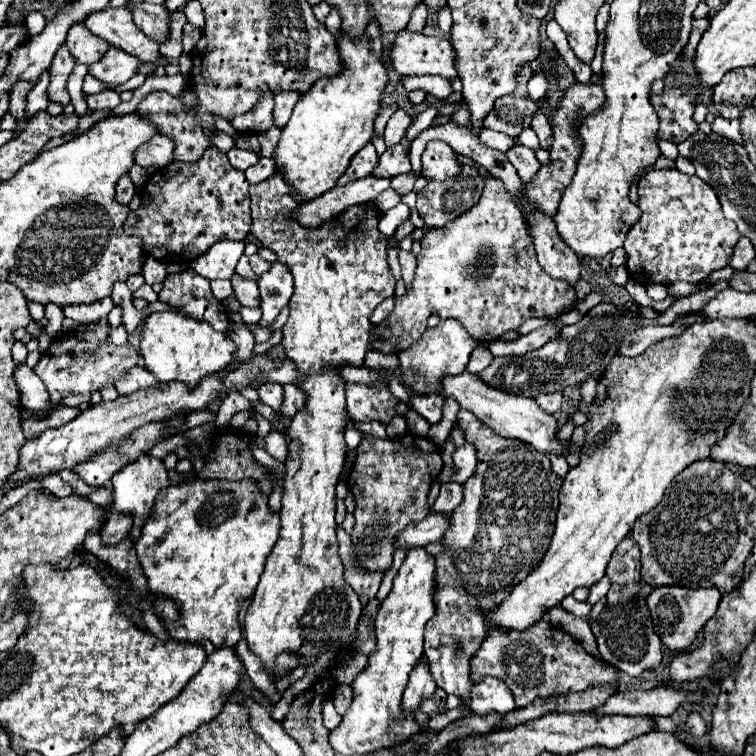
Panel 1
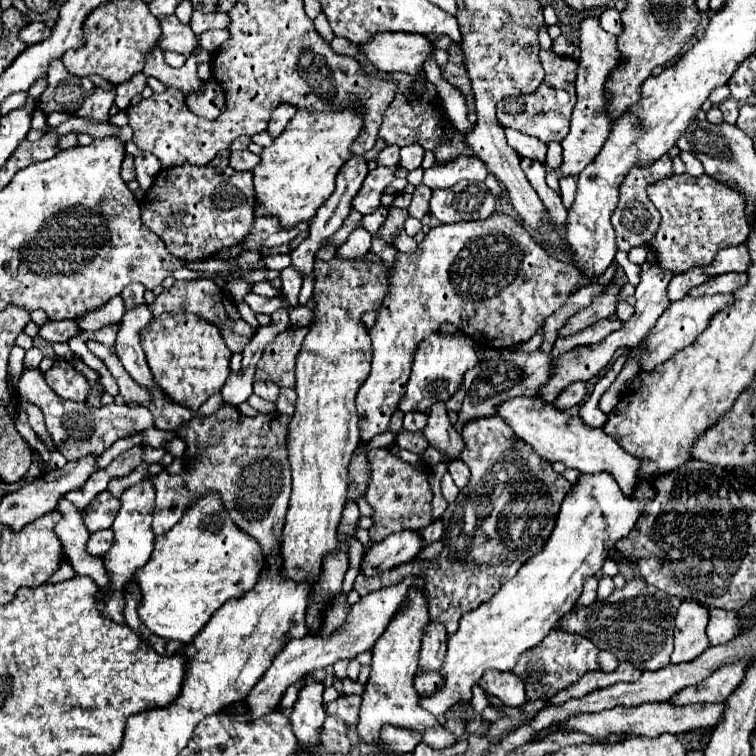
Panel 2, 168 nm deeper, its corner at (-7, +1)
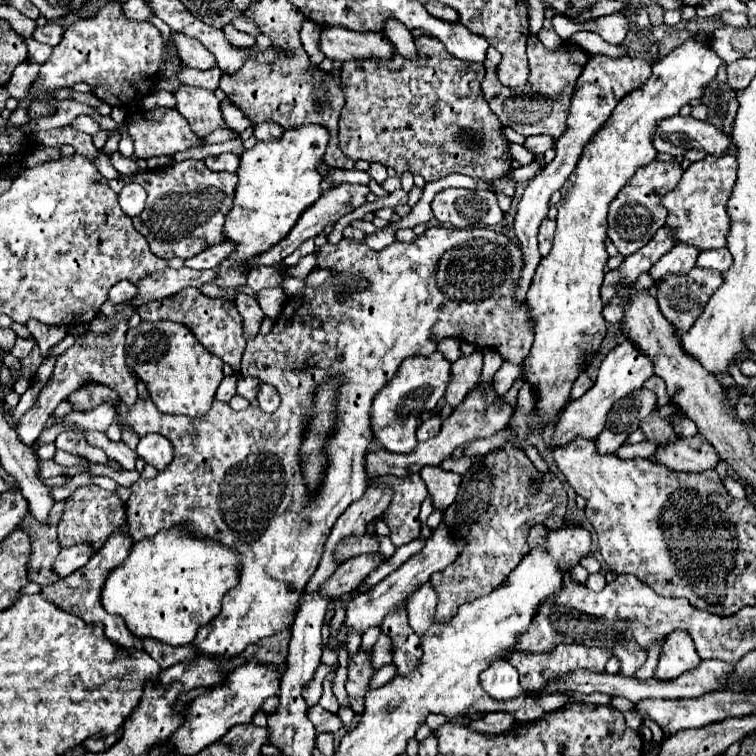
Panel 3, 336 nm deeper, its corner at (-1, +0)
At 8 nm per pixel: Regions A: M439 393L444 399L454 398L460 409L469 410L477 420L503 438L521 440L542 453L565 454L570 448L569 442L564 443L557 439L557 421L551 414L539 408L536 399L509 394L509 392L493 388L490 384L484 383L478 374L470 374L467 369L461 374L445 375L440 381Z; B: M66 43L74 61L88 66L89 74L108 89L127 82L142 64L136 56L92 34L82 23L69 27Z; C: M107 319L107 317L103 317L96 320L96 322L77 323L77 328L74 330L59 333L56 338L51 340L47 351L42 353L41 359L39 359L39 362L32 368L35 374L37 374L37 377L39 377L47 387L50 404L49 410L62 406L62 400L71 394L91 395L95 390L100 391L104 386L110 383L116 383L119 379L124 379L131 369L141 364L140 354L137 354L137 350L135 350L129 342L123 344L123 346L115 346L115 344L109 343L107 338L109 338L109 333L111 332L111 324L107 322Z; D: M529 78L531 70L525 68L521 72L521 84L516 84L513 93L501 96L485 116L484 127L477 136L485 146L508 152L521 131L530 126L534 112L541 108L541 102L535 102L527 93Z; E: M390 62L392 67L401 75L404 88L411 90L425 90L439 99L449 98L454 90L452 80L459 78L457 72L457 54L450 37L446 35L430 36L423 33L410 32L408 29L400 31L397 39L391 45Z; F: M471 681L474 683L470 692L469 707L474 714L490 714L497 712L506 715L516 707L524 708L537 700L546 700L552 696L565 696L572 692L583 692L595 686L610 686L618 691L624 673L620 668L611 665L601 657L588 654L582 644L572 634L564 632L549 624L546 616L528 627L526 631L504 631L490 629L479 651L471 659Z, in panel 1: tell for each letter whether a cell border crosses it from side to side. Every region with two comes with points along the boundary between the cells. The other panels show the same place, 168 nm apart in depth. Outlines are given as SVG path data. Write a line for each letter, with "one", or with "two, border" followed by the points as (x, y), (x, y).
A: one
B: two, border (109, 45), (102, 58), (88, 66)
C: one
D: two, border (483, 127), (501, 131), (514, 140)
E: two, border (402, 77), (435, 74), (449, 80)
F: two, border (474, 683), (485, 676), (497, 677), (510, 689), (516, 706)

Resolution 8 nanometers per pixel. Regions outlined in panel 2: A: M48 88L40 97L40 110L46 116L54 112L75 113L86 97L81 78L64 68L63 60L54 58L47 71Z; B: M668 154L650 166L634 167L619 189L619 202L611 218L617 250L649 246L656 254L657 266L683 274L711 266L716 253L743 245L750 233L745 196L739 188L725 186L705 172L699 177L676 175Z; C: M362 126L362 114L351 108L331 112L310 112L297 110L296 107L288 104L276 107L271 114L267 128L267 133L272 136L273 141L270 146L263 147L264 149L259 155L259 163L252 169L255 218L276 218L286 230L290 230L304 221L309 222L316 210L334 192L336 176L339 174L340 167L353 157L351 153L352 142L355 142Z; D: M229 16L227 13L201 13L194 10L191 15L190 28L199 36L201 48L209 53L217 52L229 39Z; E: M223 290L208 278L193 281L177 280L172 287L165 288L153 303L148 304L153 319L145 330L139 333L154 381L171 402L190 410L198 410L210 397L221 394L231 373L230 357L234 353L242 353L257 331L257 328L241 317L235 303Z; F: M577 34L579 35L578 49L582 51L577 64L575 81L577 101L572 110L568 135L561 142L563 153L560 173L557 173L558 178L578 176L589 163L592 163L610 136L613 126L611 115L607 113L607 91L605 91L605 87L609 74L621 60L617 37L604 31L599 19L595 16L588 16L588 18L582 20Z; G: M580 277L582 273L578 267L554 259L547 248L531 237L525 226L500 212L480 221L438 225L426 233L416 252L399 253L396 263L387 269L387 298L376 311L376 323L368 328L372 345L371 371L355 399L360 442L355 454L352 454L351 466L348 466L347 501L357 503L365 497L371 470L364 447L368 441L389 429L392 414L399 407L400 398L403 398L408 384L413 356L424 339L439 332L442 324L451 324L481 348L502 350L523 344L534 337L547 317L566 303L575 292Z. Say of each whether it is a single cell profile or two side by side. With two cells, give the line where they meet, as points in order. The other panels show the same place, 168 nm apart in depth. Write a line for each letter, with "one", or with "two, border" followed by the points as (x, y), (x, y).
A: one
B: two, border (674, 174), (663, 177), (646, 189), (647, 197), (660, 214), (659, 226), (649, 245)
C: two, border (297, 110), (287, 122), (287, 125), (272, 137)
D: two, border (226, 28), (205, 30), (199, 36)
E: two, border (153, 317), (164, 312), (197, 314), (219, 331), (223, 343), (233, 353)
F: one
G: one

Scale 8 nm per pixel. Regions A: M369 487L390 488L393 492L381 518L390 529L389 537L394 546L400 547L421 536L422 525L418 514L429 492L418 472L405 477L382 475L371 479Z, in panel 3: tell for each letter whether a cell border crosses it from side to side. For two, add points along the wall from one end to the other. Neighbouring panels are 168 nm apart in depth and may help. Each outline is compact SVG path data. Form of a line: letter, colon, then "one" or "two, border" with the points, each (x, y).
A: one

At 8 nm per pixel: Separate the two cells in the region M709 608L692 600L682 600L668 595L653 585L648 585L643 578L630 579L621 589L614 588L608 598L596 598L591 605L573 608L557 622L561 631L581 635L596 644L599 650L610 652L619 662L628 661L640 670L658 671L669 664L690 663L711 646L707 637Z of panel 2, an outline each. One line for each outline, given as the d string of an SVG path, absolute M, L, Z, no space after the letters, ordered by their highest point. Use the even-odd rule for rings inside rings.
M643 578L630 579L621 589L614 588L608 598L596 598L591 605L573 608L557 622L561 631L581 635L596 644L599 650L610 652L619 662L628 661L640 670L658 671L661 667L670 664L673 653L673 634L675 631L675 618L682 599L668 595L653 585L648 585Z
M683 600L675 618L670 664L690 663L711 646L707 637L709 608Z

